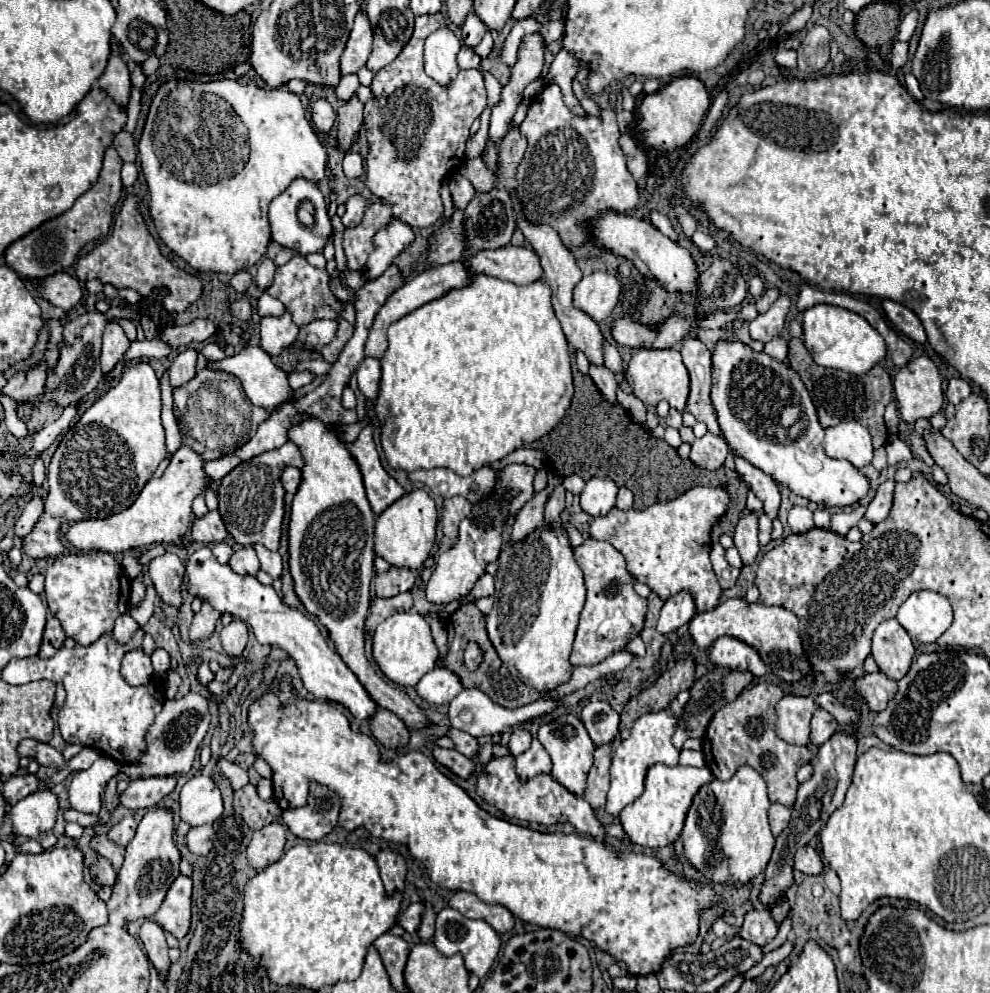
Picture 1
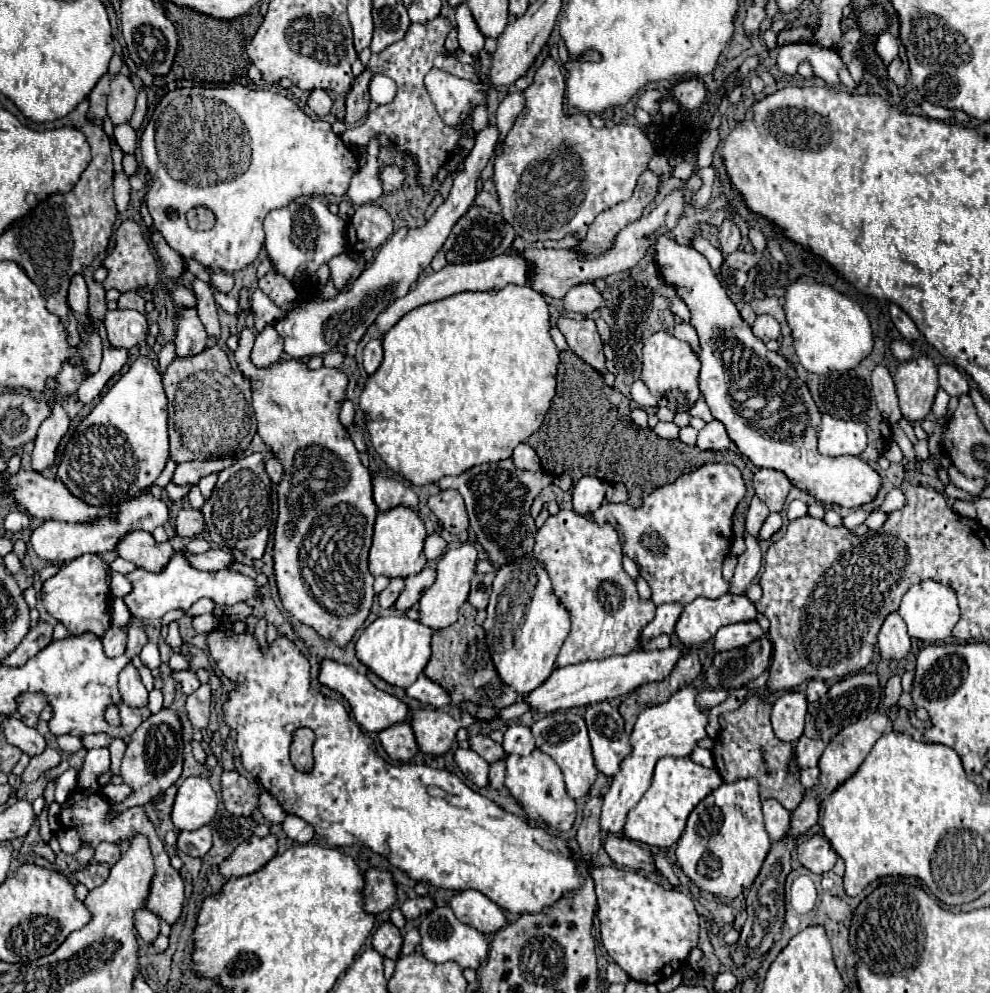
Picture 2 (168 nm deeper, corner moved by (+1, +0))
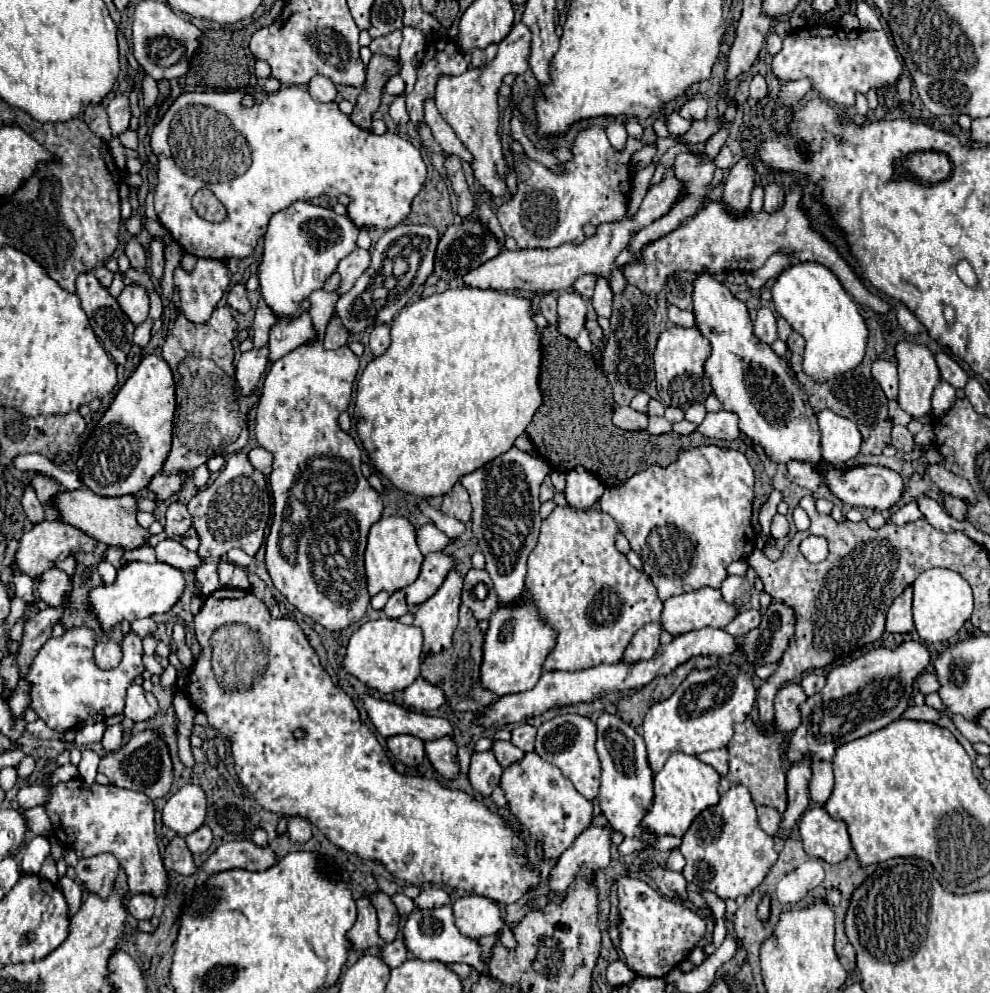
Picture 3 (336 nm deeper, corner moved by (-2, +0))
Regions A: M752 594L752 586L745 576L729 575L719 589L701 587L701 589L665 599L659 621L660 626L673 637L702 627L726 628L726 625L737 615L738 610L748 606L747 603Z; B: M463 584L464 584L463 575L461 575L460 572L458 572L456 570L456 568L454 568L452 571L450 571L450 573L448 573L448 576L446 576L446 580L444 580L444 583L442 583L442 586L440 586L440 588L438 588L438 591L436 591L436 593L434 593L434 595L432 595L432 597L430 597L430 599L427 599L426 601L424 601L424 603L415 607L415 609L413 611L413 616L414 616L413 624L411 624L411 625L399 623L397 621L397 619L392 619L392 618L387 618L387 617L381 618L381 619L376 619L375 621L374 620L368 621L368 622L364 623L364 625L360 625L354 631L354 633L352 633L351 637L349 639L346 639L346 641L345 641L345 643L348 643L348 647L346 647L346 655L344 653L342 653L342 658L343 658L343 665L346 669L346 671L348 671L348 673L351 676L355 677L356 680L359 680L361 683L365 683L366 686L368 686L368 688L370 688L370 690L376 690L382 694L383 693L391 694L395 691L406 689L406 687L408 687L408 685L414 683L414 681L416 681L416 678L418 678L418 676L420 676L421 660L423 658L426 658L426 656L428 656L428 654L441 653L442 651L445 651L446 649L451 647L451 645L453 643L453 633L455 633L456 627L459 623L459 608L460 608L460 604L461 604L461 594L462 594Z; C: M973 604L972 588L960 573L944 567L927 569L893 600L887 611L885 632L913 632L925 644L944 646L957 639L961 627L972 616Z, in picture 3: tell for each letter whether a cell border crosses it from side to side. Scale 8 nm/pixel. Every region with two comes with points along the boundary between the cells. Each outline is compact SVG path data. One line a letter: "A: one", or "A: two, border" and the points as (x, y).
A: two, border (719, 589), (721, 597), (737, 610)
B: two, border (412, 624), (422, 632), (422, 652), (420, 655), (422, 658)
C: two, border (912, 584), (912, 620), (915, 632)

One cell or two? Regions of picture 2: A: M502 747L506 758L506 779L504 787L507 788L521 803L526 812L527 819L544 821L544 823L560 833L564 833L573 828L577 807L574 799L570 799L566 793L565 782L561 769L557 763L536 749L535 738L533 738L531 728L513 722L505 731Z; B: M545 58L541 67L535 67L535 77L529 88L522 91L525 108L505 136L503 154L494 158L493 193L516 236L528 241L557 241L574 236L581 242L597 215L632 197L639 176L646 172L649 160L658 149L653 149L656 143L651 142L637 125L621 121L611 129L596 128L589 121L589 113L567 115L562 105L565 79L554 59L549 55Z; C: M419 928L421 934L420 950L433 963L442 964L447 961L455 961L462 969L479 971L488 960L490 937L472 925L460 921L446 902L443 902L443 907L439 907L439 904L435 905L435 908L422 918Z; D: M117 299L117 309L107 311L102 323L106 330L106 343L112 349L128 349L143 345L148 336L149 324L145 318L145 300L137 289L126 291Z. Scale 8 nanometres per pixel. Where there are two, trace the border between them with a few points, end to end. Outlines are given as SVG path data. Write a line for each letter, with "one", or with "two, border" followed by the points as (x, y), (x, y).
A: two, border (535, 749), (525, 755), (509, 753), (506, 756)
B: one
C: one
D: two, border (117, 308), (135, 309), (143, 314)

